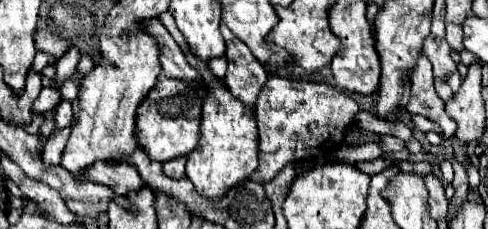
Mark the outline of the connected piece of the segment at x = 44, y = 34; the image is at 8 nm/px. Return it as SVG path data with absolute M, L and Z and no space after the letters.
M35 30L35 48L49 54L49 56L61 58L67 54L69 44L59 34L53 34L49 30Z

